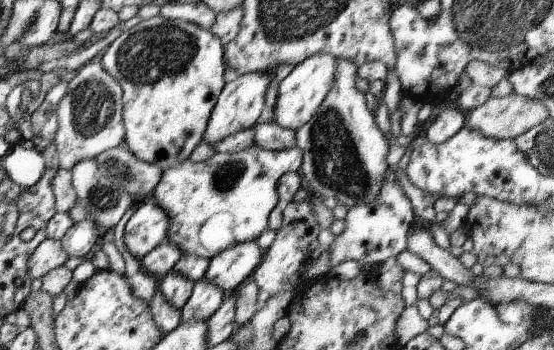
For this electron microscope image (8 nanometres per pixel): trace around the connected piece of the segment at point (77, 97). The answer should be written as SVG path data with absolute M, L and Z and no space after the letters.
M98 57L82 65L74 79L68 83L68 93L58 103L56 117L58 129L52 143L58 151L60 171L70 171L80 161L94 159L100 153L124 143L126 131L122 123L122 87L102 69Z

